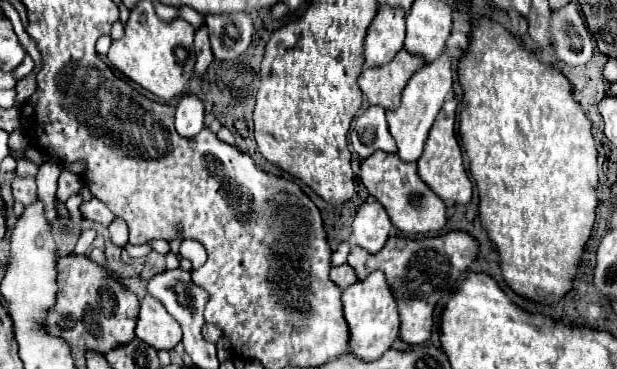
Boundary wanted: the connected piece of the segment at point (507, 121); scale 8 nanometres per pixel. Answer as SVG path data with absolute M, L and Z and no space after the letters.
M478 18L478 24L472 28L472 36L470 36L470 50L464 54L464 58L460 60L458 66L458 76L460 76L460 84L464 88L464 104L462 104L462 114L460 114L460 138L462 144L466 148L468 160L470 160L470 174L476 182L478 188L478 216L480 222L484 226L484 230L488 232L490 242L496 246L498 252L498 262L502 268L502 278L504 282L520 296L532 300L532 302L542 302L542 300L560 300L564 298L564 294L568 294L572 290L572 282L576 278L576 270L578 264L582 262L582 254L584 254L584 246L592 234L592 226L594 226L594 218L596 218L596 206L598 206L598 150L596 150L596 140L590 132L590 120L586 118L582 106L574 100L572 94L572 86L570 82L552 66L538 62L538 58L534 54L528 54L522 44L518 40L514 40L514 36L510 36L506 30L502 30L498 24L494 24L488 18Z

